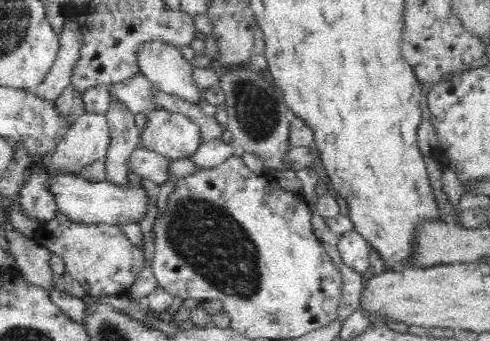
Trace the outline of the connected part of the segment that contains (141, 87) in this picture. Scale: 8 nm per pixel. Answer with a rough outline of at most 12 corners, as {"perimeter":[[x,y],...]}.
{"perimeter":[[139,71],[111,84],[117,98],[148,117],[161,109],[157,86]]}

